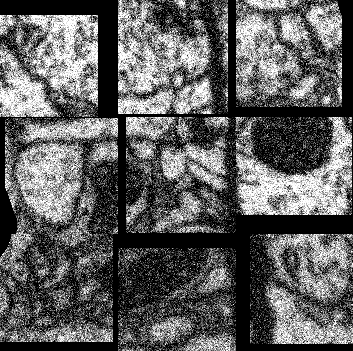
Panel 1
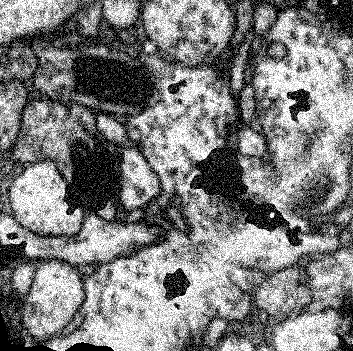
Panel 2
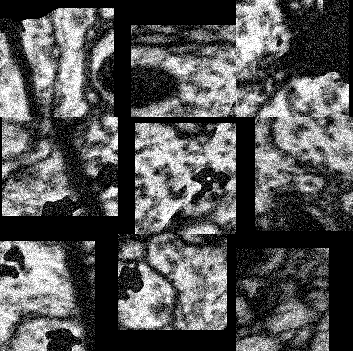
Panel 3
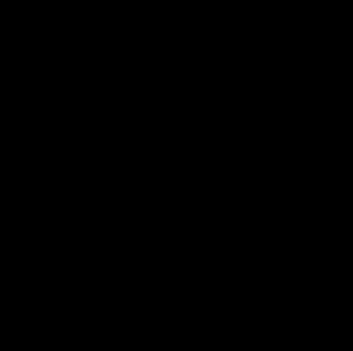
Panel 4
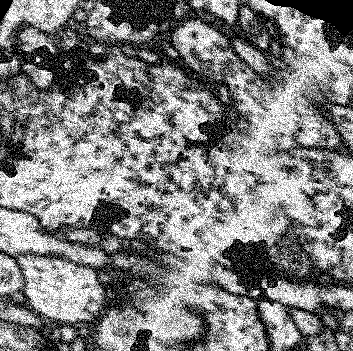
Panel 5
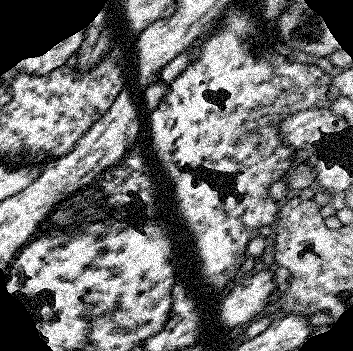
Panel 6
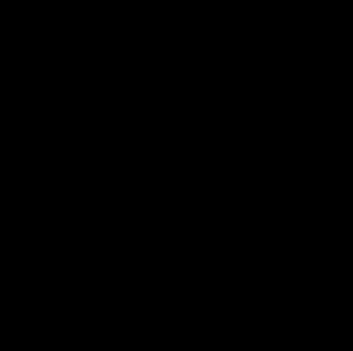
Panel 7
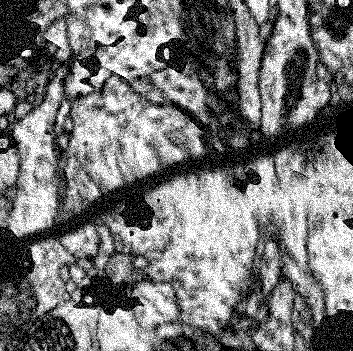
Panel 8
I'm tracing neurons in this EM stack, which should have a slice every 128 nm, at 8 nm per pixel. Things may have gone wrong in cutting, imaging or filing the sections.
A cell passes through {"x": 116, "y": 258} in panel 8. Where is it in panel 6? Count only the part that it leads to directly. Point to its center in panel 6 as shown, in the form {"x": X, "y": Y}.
{"x": 302, "y": 176}

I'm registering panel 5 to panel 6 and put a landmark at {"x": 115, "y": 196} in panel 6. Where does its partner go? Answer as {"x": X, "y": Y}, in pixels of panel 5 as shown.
{"x": 272, "y": 240}

